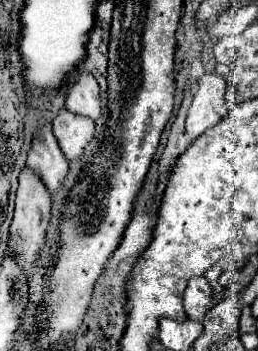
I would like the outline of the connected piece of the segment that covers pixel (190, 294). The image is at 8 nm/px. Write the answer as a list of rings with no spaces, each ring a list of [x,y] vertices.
[[[193,277],[187,283],[187,289],[183,293],[183,309],[189,319],[203,321],[205,313],[213,307],[211,303],[211,287],[205,277]]]

